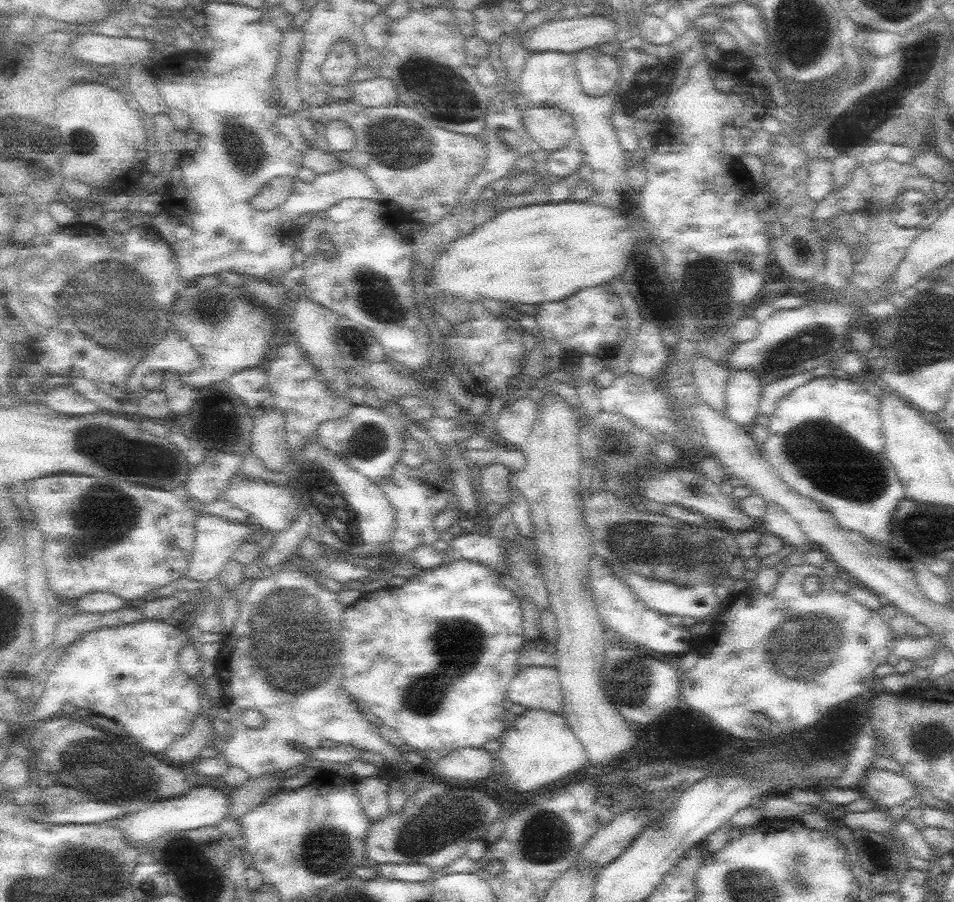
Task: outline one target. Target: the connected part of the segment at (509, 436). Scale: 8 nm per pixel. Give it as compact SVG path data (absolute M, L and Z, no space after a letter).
M530 397L516 400L505 406L492 425L497 440L504 445L509 443L516 448L521 448L534 425L536 406L537 403Z

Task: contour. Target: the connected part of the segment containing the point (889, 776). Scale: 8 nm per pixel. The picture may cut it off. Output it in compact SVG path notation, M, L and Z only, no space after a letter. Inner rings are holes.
M870 766L860 788L864 796L885 810L903 805L908 798L918 795L913 781L894 766L889 770Z

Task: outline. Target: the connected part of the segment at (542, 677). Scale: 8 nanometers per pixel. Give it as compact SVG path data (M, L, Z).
M528 666L512 678L508 699L525 708L542 708L556 714L564 712L564 697L557 667Z

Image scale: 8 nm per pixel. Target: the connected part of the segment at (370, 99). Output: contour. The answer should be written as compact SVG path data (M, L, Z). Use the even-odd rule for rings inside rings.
M382 76L356 84L352 90L352 98L368 108L399 104L396 83Z

